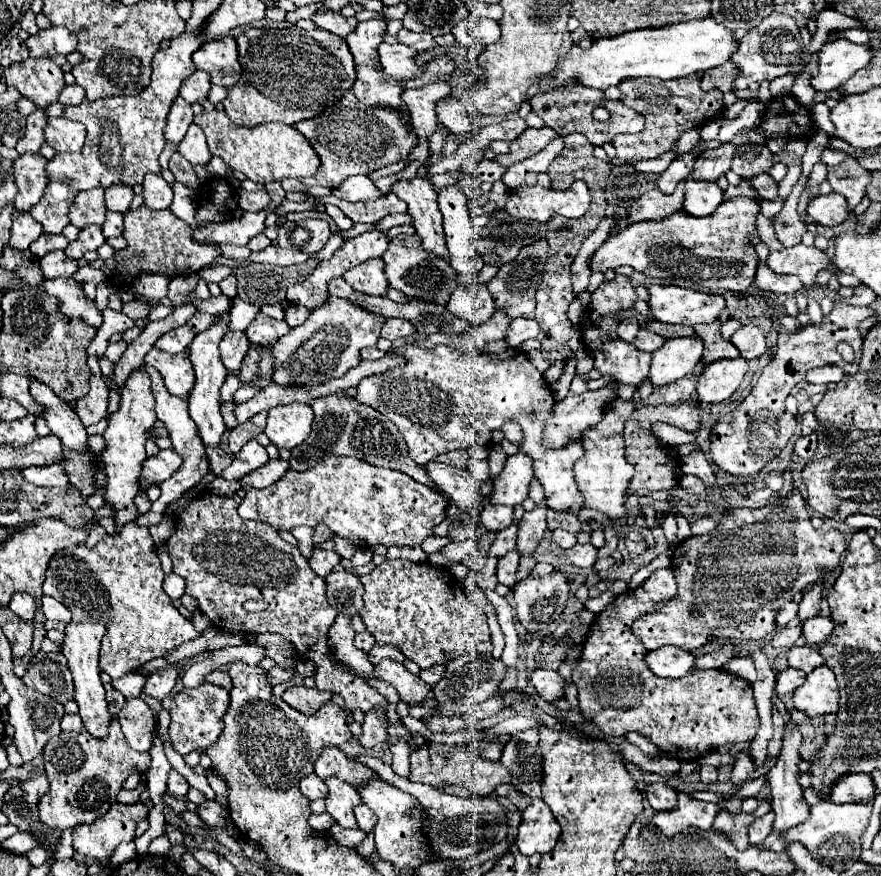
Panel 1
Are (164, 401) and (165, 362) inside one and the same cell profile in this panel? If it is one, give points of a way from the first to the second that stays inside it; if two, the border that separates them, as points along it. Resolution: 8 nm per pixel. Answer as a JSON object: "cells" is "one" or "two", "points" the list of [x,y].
{"cells":"two","points":[[144,364],[153,366],[157,371],[161,372],[165,385],[171,395],[188,400]]}

